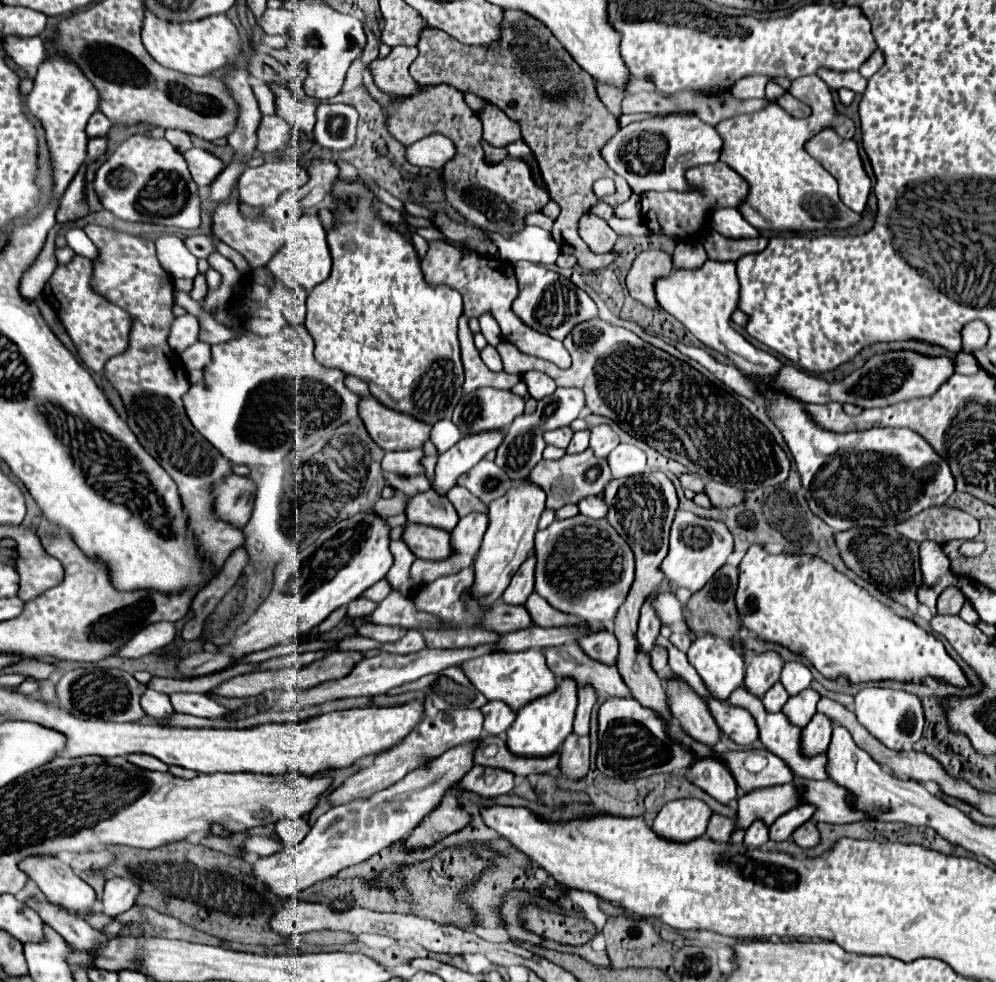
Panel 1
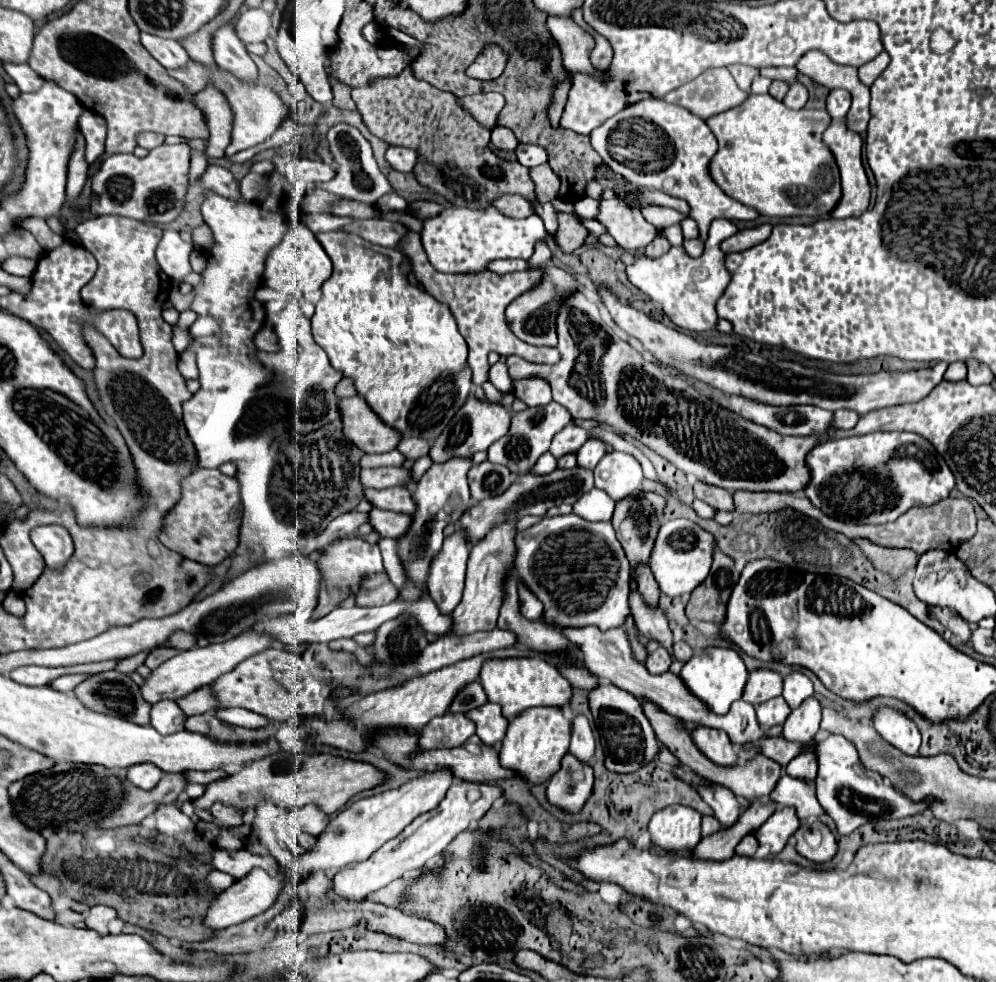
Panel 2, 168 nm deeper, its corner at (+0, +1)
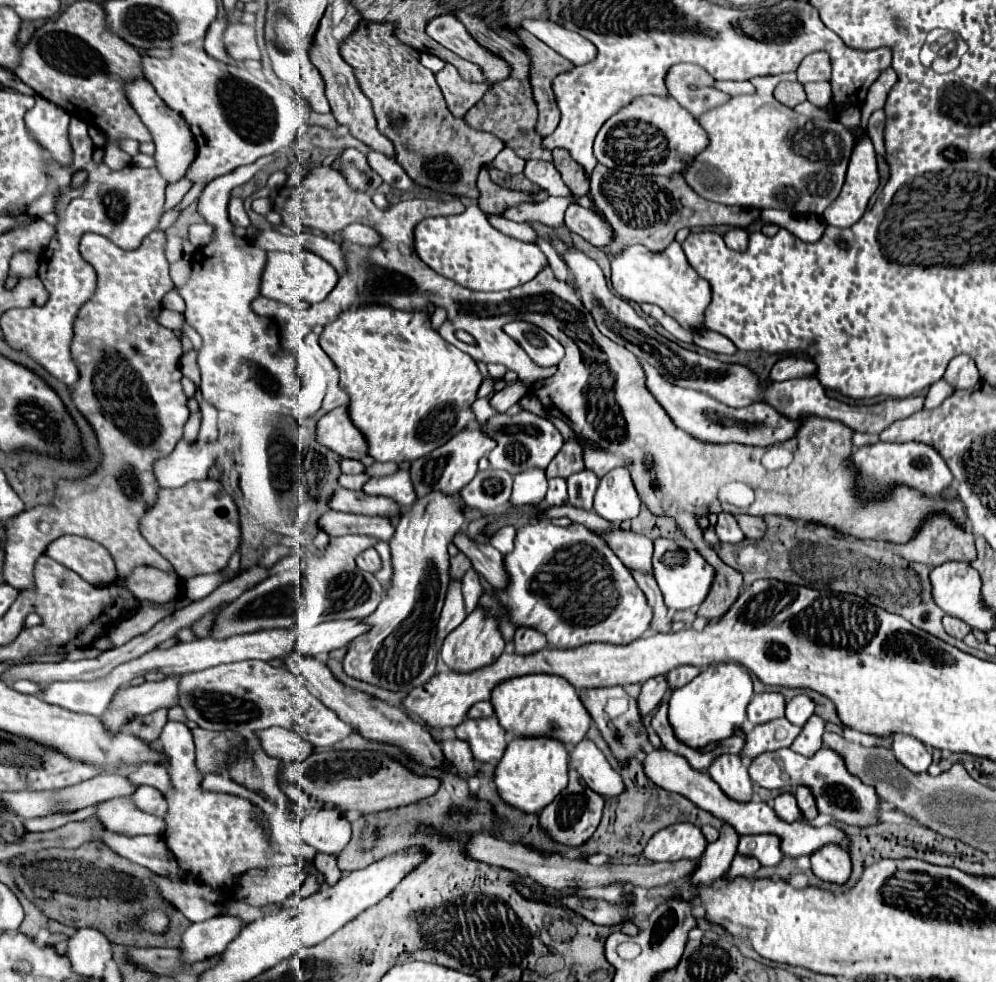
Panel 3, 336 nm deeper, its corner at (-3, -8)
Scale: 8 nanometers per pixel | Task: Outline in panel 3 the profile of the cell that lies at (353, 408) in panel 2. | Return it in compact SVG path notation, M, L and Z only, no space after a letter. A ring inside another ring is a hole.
M335 407L317 421L317 443L345 459L363 459L367 443L349 419L347 407Z

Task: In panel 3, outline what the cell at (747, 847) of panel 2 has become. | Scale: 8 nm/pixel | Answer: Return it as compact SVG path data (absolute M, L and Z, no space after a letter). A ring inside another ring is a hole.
M735 855L729 871L727 871L727 879L735 879L735 877L753 877L755 871L759 869L759 861L755 861L755 857L743 857L743 855Z

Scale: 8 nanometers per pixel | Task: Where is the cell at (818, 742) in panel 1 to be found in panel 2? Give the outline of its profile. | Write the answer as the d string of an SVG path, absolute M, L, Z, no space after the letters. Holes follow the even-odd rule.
M808 742L804 746L804 752L800 752L796 758L792 758L786 766L786 772L790 776L796 778L804 778L804 780L814 780L816 778L816 770L818 770L818 760L816 760L816 752L812 752L816 746L816 742Z

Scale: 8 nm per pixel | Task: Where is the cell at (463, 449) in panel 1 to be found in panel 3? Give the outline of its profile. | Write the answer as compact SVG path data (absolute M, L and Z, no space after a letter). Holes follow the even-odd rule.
M429 493L407 509L389 541L393 577L387 595L377 611L363 619L371 629L347 645L343 671L359 681L377 685L387 691L411 691L435 675L437 643L435 631L439 613L449 587L449 553L447 545L455 531L465 523L457 497Z

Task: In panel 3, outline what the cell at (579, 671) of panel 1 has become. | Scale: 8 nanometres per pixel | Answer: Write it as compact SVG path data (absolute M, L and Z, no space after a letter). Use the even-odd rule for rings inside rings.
M463 529L455 533L453 543L461 553L465 553L471 559L473 569L479 571L495 589L503 589L507 585L503 555L493 545L477 543L477 541L469 539Z

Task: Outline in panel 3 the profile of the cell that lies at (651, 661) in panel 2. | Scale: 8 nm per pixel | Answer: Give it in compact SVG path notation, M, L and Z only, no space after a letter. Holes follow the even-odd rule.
M653 677L651 681L647 681L643 687L641 687L641 693L637 697L639 701L639 713L641 717L649 715L661 701L663 693L667 691L667 683L665 683L665 677Z

